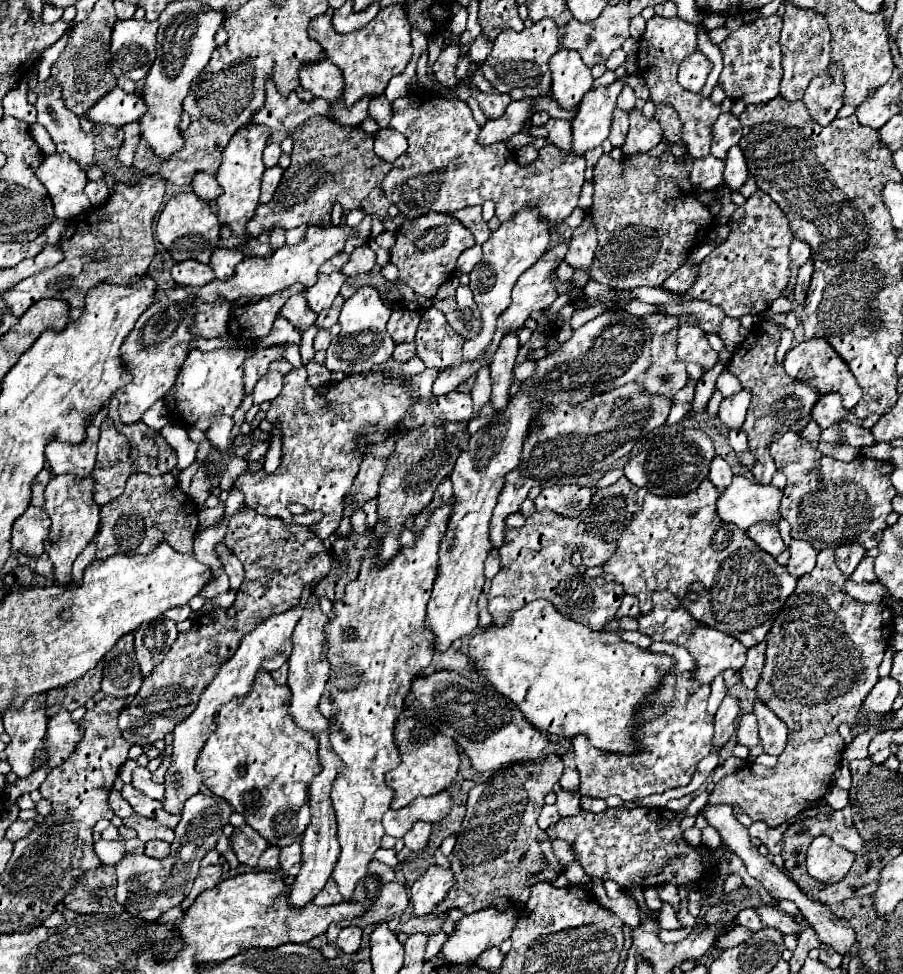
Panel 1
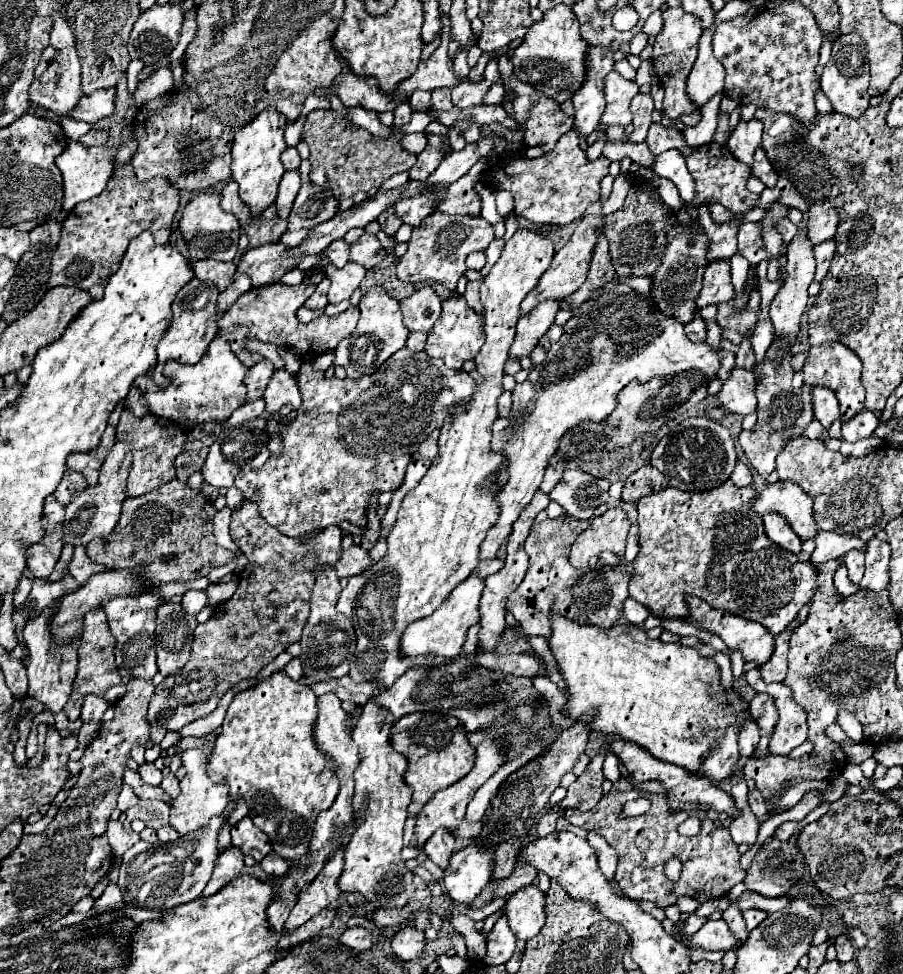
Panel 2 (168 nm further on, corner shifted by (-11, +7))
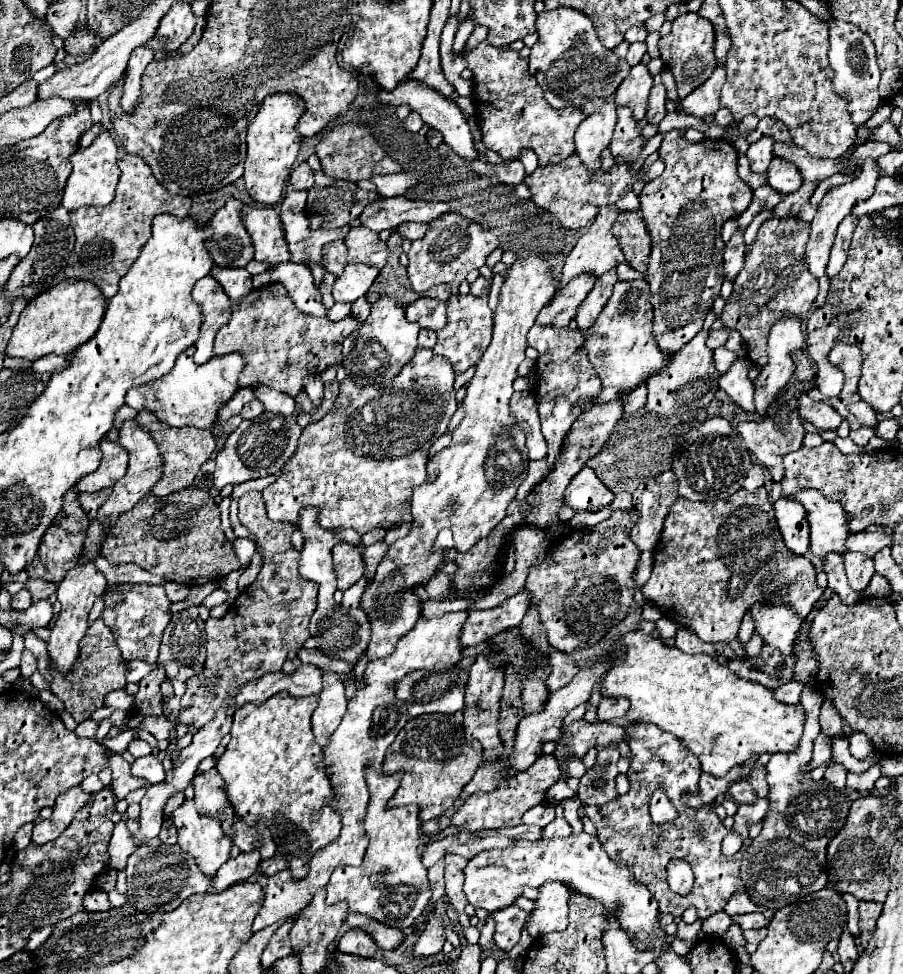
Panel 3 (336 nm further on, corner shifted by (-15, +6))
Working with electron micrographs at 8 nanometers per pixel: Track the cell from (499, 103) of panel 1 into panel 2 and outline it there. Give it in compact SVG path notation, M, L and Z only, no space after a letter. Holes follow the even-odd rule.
M441 15L441 22L443 25L443 32L441 35L441 43L439 48L431 54L429 60L421 62L419 68L415 70L415 74L407 80L403 80L395 92L397 96L407 96L413 90L435 90L439 86L447 86L453 88L457 84L461 84L459 78L455 78L453 74L453 62L449 58L448 46L450 43L450 20L449 15Z

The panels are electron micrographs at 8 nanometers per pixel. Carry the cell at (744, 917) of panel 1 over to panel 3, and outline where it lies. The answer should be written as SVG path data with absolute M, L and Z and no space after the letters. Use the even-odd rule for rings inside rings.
M747 913L743 917L735 917L737 923L741 925L741 929L761 929L767 927L767 917L763 913Z

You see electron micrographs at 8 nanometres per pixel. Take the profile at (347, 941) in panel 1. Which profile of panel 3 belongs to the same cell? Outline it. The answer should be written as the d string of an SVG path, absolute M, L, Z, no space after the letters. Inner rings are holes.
M351 929L347 931L339 943L337 951L341 953L351 953L351 955L361 955L361 957L373 957L377 953L377 945L371 935L367 935L363 929Z

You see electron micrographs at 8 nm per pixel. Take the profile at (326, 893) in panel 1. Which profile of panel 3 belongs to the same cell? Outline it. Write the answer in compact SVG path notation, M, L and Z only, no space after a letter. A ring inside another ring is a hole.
M349 911L347 917L345 917L345 921L347 921L351 927L359 927L359 929L367 931L367 933L375 939L375 943L377 943L381 949L395 949L395 947L401 943L401 939L403 939L403 933L401 933L399 929L387 927L387 925L383 925L383 923L371 919L371 917L365 917L365 915L361 915L361 913Z

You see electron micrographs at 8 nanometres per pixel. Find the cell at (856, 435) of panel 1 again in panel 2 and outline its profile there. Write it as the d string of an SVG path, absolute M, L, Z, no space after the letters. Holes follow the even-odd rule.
M863 410L851 422L849 420L843 422L843 440L857 442L869 438L875 428L877 428L877 416L871 410Z

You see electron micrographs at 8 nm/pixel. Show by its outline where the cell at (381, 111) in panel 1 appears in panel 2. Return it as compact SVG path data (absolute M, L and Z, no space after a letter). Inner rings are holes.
M405 102L405 104L399 104L397 108L395 108L395 126L403 126L403 124L409 124L411 122L411 106Z

